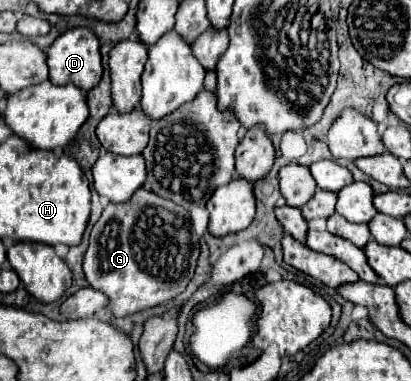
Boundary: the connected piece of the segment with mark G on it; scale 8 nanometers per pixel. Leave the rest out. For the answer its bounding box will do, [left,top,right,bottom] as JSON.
[82,188,200,322]

